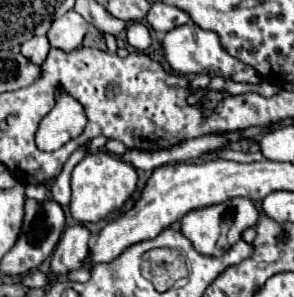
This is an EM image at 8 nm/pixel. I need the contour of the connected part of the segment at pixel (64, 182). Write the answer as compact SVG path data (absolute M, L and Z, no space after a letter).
M82 145L80 149L76 149L76 151L70 155L70 159L66 161L62 173L58 175L56 183L54 183L52 189L50 189L52 197L54 197L62 207L68 207L68 203L70 203L70 173L72 173L74 165L76 165L84 155L86 155L86 145Z

